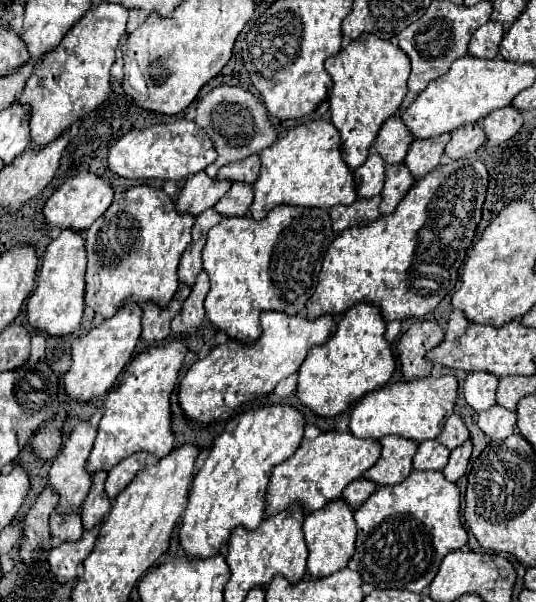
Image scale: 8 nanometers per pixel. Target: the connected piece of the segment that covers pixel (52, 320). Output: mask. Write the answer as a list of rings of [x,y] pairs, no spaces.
[[[61,231],[57,239],[53,239],[43,255],[41,269],[37,273],[37,287],[27,299],[27,321],[35,331],[43,331],[49,337],[65,337],[79,329],[83,319],[83,291],[85,291],[85,241],[81,233]]]

